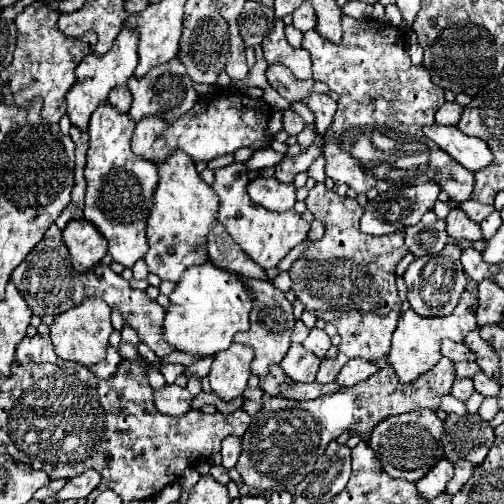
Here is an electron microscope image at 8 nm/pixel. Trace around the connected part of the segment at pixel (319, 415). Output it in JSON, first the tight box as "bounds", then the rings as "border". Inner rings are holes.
{"bounds":[235,357,453,491],"border":[[[443,357],[431,371],[409,385],[399,385],[395,371],[385,367],[349,389],[339,389],[313,401],[281,399],[263,393],[263,409],[253,417],[243,435],[241,457],[235,469],[249,487],[265,491],[293,491],[313,471],[315,461],[325,453],[327,445],[343,431],[349,431],[349,435],[361,435],[363,441],[369,441],[375,425],[391,415],[425,407],[437,409],[441,405],[441,397],[451,393],[449,387],[453,385],[453,379],[453,363]]]}

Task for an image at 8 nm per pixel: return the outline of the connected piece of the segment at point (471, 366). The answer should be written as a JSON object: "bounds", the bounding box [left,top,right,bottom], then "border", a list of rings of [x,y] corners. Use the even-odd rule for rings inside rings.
{"bounds":[454,361,481,377],"border":[[[463,361],[454,364],[457,377],[473,377],[475,373],[481,372],[475,361]]]}

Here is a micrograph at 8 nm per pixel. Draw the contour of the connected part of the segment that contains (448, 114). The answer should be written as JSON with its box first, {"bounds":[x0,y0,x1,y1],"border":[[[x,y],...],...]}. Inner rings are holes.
{"bounds":[435,101,463,125],"border":[[[445,101],[439,107],[439,111],[435,113],[435,123],[437,125],[457,125],[461,113],[463,113],[463,107],[459,103],[455,103],[455,101],[453,103],[447,103]]]}

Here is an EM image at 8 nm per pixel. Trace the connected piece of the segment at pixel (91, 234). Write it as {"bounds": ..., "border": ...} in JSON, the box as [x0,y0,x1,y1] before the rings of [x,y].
{"bounds":[63,219,107,273],"border":[[[73,219],[63,229],[63,241],[71,253],[75,271],[85,273],[107,255],[107,239],[87,219]]]}

